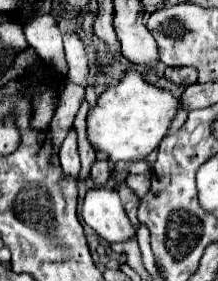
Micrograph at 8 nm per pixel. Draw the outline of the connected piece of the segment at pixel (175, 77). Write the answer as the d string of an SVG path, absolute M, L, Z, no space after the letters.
M167 68L165 78L177 86L189 86L197 82L197 70L195 68Z

